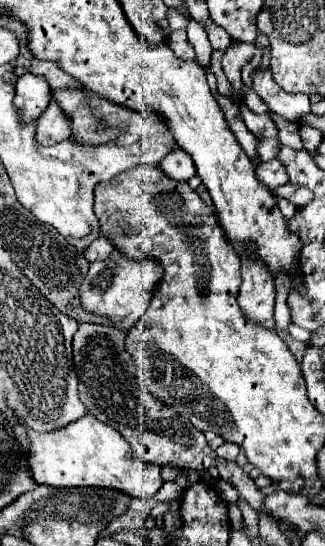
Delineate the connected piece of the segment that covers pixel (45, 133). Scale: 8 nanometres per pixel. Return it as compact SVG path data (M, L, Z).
M51 98L51 104L39 116L37 122L37 142L43 146L51 146L69 136L71 136L71 118L67 118L67 114L63 114L63 108L55 104L55 98Z

